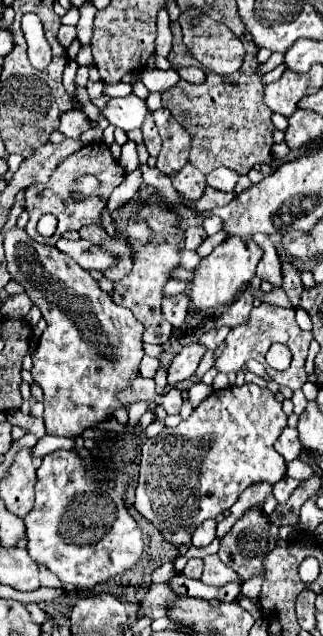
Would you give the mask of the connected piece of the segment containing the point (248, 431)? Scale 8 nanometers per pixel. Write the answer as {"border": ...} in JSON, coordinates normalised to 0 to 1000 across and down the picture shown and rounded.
{"border":[[[752,604],[659,616],[610,642],[598,642],[591,654],[554,670],[511,673],[492,686],[480,686],[480,692],[449,692],[418,770],[418,799],[511,843],[517,852],[591,858],[591,836],[604,836],[628,818],[672,814],[684,805],[709,802],[765,764],[802,755],[851,761],[882,748],[882,723],[845,704],[845,695],[882,670],[889,651],[876,648],[870,632],[858,632],[827,610],[808,613],[789,604]]]}

